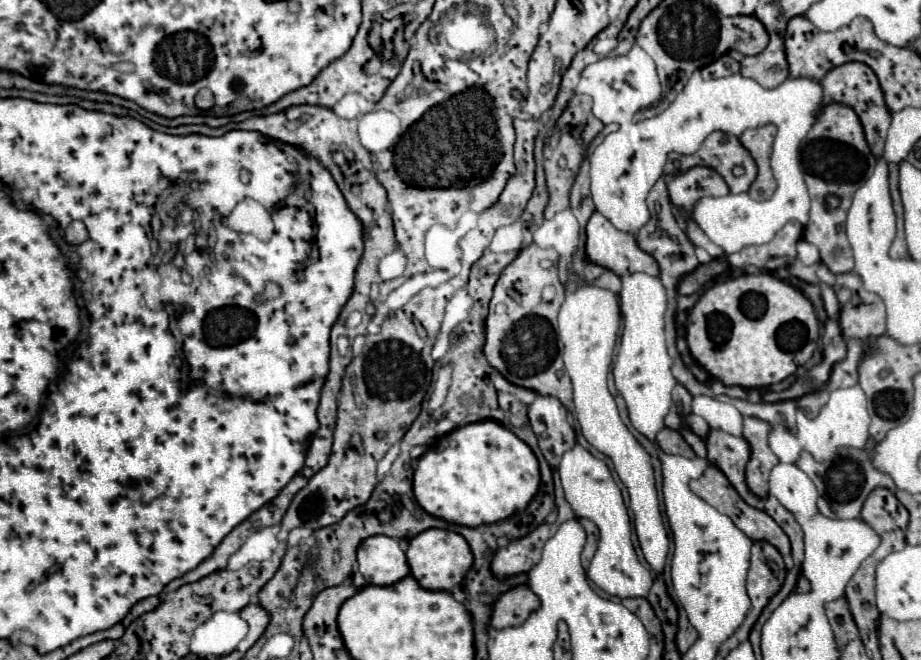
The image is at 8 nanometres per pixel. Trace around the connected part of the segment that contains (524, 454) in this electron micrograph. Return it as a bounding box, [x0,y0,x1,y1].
[414,421,540,527]

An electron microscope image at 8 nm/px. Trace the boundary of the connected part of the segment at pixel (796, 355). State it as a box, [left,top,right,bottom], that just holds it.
[686,273,820,389]

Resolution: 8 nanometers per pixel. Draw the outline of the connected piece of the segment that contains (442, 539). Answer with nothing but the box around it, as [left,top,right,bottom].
[406,529,472,591]

